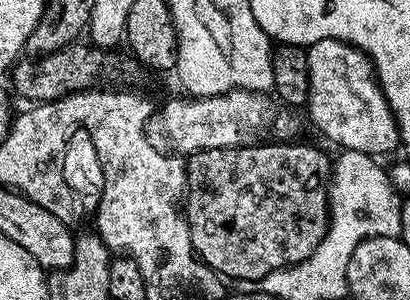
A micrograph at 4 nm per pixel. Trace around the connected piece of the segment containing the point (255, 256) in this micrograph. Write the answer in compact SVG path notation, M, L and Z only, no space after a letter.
M256 143L253 145L239 145L236 149L210 149L200 153L190 154L186 158L187 166L187 187L185 190L185 216L189 235L191 236L191 246L195 249L195 255L203 264L208 265L211 270L224 279L232 282L237 279L246 281L256 281L265 275L269 275L278 269L286 269L289 265L296 265L309 255L321 243L321 239L327 230L329 214L327 211L327 186L331 180L331 170L333 168L332 158L327 158L315 145L267 145L271 143Z

